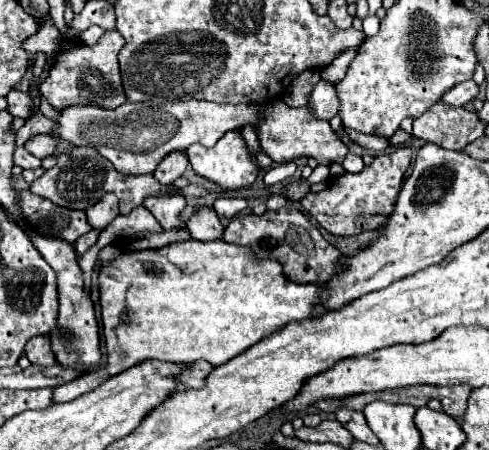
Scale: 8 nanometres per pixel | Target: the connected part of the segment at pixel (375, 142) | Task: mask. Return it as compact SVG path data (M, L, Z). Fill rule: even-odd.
M347 131L351 141L359 143L361 147L371 149L376 152L382 152L389 147L389 139L387 137L379 137L379 135L365 135L365 133L357 133L357 131Z

